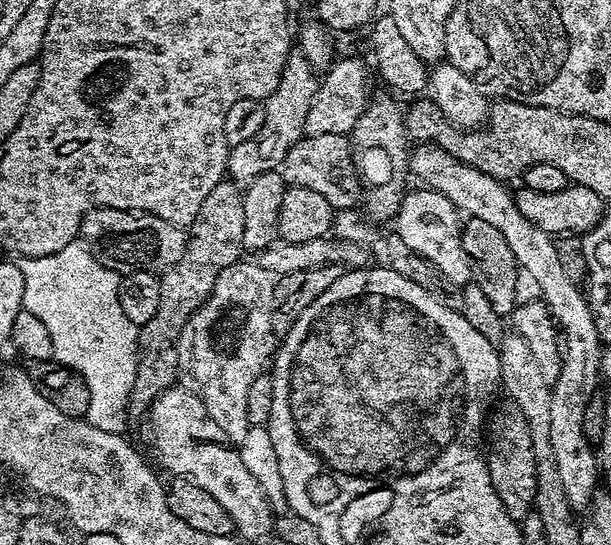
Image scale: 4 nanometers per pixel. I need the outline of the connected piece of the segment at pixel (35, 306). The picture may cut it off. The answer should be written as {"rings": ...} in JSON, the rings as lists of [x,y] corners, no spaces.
{"rings":[[[73,242],[49,256],[21,256],[18,263],[25,278],[23,309],[41,320],[50,334],[53,343],[53,357],[58,364],[72,368],[87,384],[90,392],[90,406],[85,419],[107,433],[123,433],[124,420],[128,418],[125,410],[129,394],[133,390],[137,376],[139,356],[139,327],[126,317],[119,300],[119,273],[102,266],[92,256],[87,244]]]}

